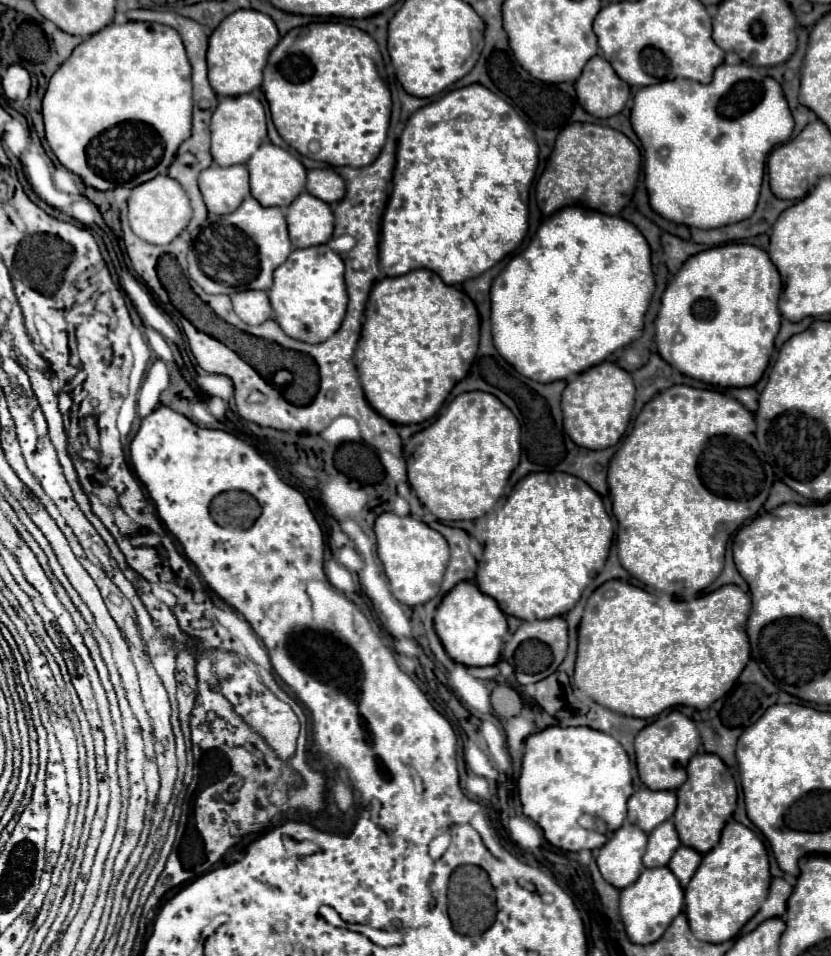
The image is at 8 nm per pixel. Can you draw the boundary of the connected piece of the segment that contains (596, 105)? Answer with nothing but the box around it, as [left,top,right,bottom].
[576,56,630,118]

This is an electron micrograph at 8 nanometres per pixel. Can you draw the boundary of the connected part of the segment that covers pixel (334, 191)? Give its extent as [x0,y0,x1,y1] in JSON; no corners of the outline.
[306,168,346,204]

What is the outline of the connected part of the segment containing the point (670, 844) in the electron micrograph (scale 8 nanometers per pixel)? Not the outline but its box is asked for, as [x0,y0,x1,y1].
[644,820,680,868]

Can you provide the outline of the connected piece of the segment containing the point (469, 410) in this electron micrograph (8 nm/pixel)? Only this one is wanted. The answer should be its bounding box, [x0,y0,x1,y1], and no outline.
[404,392,520,520]

